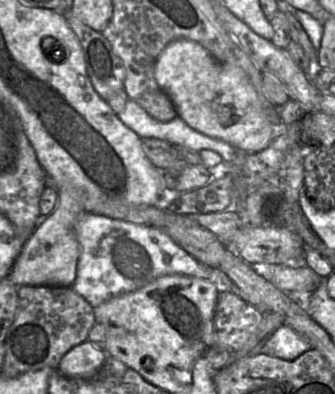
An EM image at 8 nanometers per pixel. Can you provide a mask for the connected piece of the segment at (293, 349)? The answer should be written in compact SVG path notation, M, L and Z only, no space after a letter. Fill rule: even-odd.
M283 325L263 342L259 353L290 361L310 349L311 345L304 337Z

